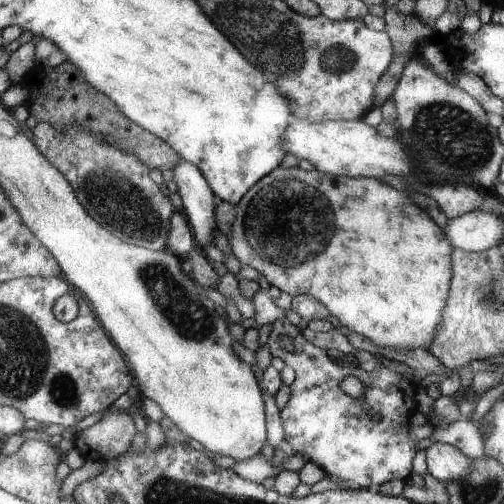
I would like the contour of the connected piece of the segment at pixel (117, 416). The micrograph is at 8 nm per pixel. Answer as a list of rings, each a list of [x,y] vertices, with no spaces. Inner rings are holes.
[[[110,408],[96,424],[79,431],[73,443],[84,460],[106,462],[130,450],[136,432],[132,413]]]

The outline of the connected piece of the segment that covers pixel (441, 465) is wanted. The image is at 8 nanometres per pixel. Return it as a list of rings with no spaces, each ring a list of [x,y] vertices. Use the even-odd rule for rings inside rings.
[[[435,442],[425,451],[427,472],[444,484],[473,472],[473,460],[455,446]]]

